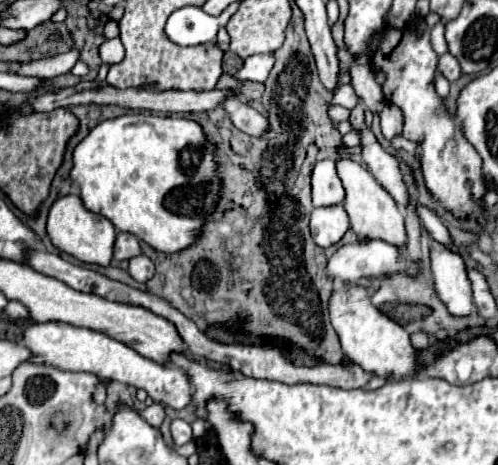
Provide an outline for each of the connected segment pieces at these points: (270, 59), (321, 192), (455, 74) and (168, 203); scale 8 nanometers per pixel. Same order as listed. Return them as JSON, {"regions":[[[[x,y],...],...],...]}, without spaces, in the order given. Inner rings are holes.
{"regions":[[[[259,53],[243,61],[243,67],[235,75],[239,81],[265,81],[275,65],[273,53]]],[[[323,159],[315,165],[311,175],[313,207],[335,207],[345,201],[345,189],[337,175],[335,161]]],[[[445,53],[445,55],[439,57],[437,71],[439,71],[447,81],[455,81],[455,79],[461,77],[461,67],[459,67],[457,59],[455,59],[451,53]]],[[[149,112],[127,113],[95,125],[73,149],[69,177],[79,185],[81,201],[89,211],[107,217],[117,231],[133,233],[157,251],[167,253],[191,245],[199,223],[215,209],[215,191],[219,191],[213,147],[203,139],[201,127],[191,119],[159,117]]]]}

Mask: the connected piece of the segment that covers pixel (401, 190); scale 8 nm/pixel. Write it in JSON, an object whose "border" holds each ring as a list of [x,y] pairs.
{"border":[[[359,99],[357,107],[351,111],[351,125],[353,129],[357,129],[361,133],[361,145],[363,145],[363,161],[367,163],[369,171],[373,173],[373,177],[393,195],[393,199],[399,205],[407,205],[407,187],[401,179],[401,171],[399,171],[399,161],[389,155],[375,139],[375,135],[365,129],[363,123],[363,113],[365,113],[365,105]]]}

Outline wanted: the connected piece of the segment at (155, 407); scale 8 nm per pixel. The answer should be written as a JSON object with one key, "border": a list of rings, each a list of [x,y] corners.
{"border":[[[153,403],[153,405],[147,407],[145,411],[141,411],[141,417],[143,417],[149,425],[153,425],[153,427],[161,427],[161,423],[163,423],[163,419],[165,419],[165,411],[163,411],[163,407],[161,407],[159,403]]]}

